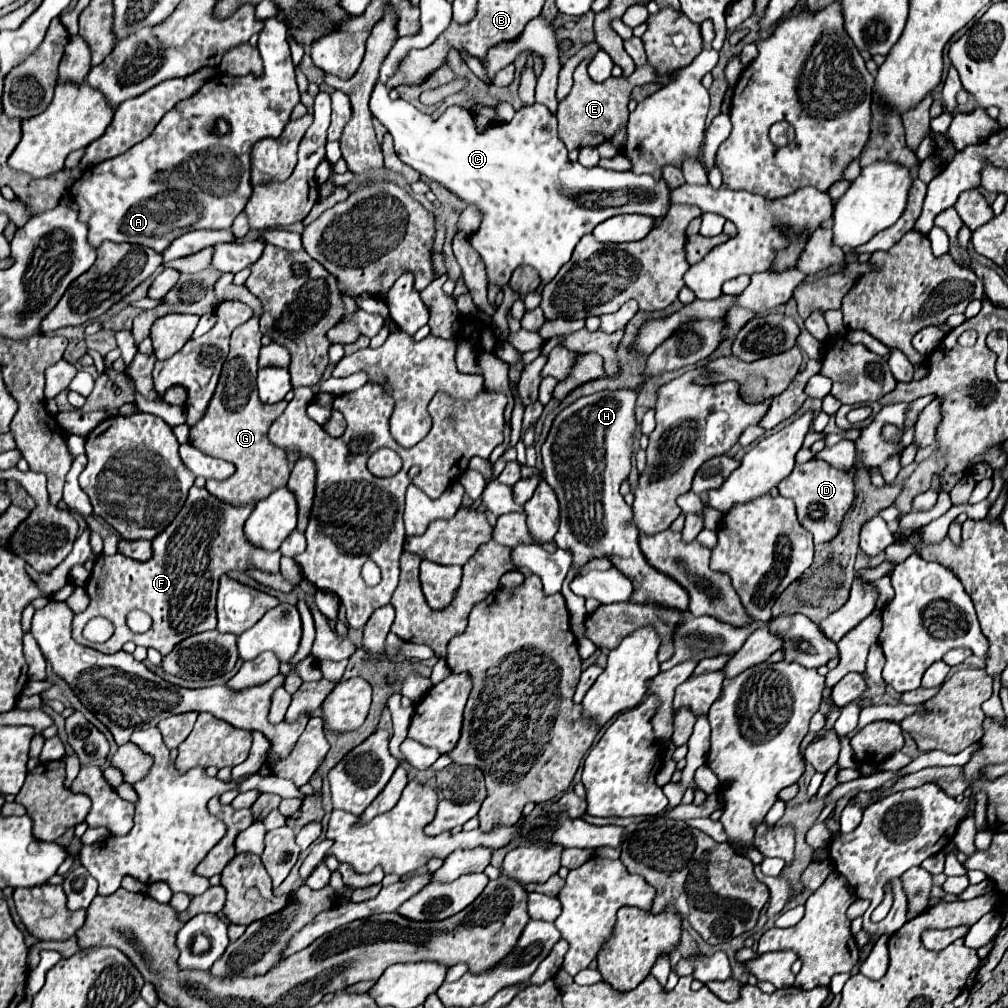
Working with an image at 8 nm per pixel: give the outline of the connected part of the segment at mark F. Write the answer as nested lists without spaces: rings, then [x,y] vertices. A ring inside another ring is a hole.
[[[191,487],[191,493],[179,515],[161,535],[153,539],[153,557],[147,563],[135,563],[133,559],[119,553],[101,557],[103,565],[97,565],[95,561],[91,579],[85,585],[89,607],[83,613],[75,615],[73,639],[107,655],[121,651],[123,643],[127,641],[133,641],[141,647],[153,647],[161,655],[169,655],[173,647],[183,639],[215,629],[215,595],[219,577],[223,573],[245,571],[247,567],[257,567],[261,571],[279,571],[281,553],[251,545],[243,533],[243,525],[253,507],[255,503],[235,507],[219,501],[205,489]],[[131,609],[143,609],[151,615],[153,625],[147,633],[127,633],[125,617]],[[97,615],[109,619],[115,625],[115,635],[105,643],[91,643],[81,635],[85,623]]]

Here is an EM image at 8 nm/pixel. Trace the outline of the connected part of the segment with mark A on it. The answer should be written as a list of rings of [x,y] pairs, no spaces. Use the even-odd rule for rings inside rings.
[[[267,19],[265,29],[259,33],[259,47],[265,67],[263,77],[223,75],[219,81],[207,81],[191,99],[177,103],[175,109],[159,121],[145,141],[137,143],[115,159],[107,159],[87,169],[83,177],[73,183],[71,197],[79,205],[79,219],[89,225],[89,243],[93,247],[99,247],[103,241],[137,243],[163,253],[177,237],[189,231],[231,227],[233,219],[245,209],[253,193],[249,169],[253,143],[265,137],[279,137],[283,127],[289,123],[293,107],[299,103],[299,89],[295,83],[295,67],[287,45],[285,23],[279,19]],[[215,147],[223,147],[223,151],[235,151],[235,155],[239,155],[239,163],[243,163],[243,181],[239,179],[239,187],[235,187],[231,195],[223,195],[223,199],[215,199],[215,195],[207,195],[207,191],[195,187],[195,151],[215,151]]]

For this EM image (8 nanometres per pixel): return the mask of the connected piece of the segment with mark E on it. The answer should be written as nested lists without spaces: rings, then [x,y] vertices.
[[[593,56],[583,59],[583,61],[577,65],[575,75],[573,75],[573,79],[575,79],[573,89],[571,89],[569,97],[559,103],[559,111],[557,111],[559,139],[565,143],[565,147],[567,147],[569,151],[571,151],[571,149],[581,149],[581,147],[587,147],[587,145],[597,147],[597,145],[601,145],[603,141],[609,141],[621,127],[625,127],[625,125],[627,125],[627,119],[629,119],[627,103],[629,103],[629,95],[631,95],[631,89],[633,89],[633,87],[637,87],[637,85],[647,85],[647,83],[659,83],[659,87],[663,87],[663,85],[667,85],[667,83],[671,81],[671,73],[669,73],[669,75],[659,75],[659,73],[655,71],[655,67],[651,67],[649,63],[645,63],[643,67],[637,67],[635,73],[633,73],[629,79],[623,79],[623,77],[613,79],[613,77],[609,77],[605,83],[595,83],[595,81],[591,81],[591,77],[589,77],[587,72],[588,60],[592,58]]]

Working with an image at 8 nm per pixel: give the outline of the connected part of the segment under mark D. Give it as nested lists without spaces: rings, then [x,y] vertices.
[[[813,459],[809,463],[797,465],[793,473],[777,485],[777,489],[779,495],[795,501],[797,519],[813,535],[815,543],[827,543],[837,537],[841,529],[841,521],[855,499],[855,483],[847,475],[847,471],[839,471],[821,459]]]

